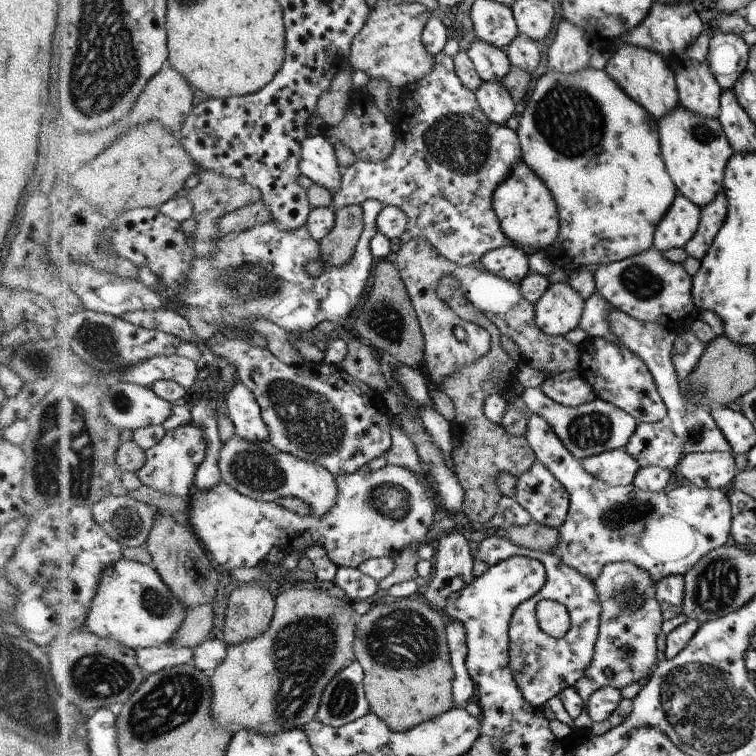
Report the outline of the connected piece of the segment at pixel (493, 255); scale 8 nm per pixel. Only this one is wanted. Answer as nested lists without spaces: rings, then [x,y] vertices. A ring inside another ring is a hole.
[[[516,244],[492,249],[480,261],[486,271],[515,283],[519,283],[531,273],[528,255]]]

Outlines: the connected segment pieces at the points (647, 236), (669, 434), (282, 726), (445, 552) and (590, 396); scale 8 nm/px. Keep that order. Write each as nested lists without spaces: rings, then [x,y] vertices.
[[[586,68],[576,74],[563,74],[558,70],[549,69],[536,82],[532,96],[528,98],[528,106],[518,115],[519,122],[517,133],[519,134],[520,146],[522,147],[522,160],[524,164],[546,184],[548,190],[555,197],[556,204],[559,206],[559,221],[564,222],[564,230],[560,230],[560,242],[554,246],[558,248],[558,256],[563,267],[580,268],[590,266],[596,268],[599,265],[610,265],[616,260],[624,260],[632,256],[644,253],[652,249],[652,234],[662,216],[666,214],[672,201],[678,196],[678,188],[675,186],[669,171],[664,168],[664,160],[660,158],[660,138],[658,138],[659,126],[648,118],[648,111],[640,103],[631,98],[614,78],[610,78],[605,69]]]
[[[662,422],[639,423],[634,436],[623,447],[641,467],[657,466],[673,471],[682,455],[680,448],[674,446],[674,433]]]
[[[296,586],[285,590],[277,598],[275,620],[270,630],[256,638],[236,646],[229,646],[226,662],[212,675],[214,702],[212,714],[222,726],[256,730],[260,734],[280,734],[288,730],[300,730],[316,720],[322,692],[342,669],[354,660],[354,608],[342,602],[340,596],[325,589],[314,590],[308,586]]]
[[[456,528],[438,538],[435,547],[436,564],[427,584],[428,590],[421,596],[436,608],[447,606],[447,599],[459,589],[474,581],[472,576],[472,552]]]
[[[577,369],[552,375],[540,387],[548,398],[567,407],[580,406],[599,398]]]

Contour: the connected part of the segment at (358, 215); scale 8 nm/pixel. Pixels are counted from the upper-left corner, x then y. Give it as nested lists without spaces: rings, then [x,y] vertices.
[[[348,205],[335,213],[335,225],[327,237],[319,240],[319,261],[326,270],[331,266],[344,266],[356,252],[360,236],[364,230],[363,208],[361,205]]]

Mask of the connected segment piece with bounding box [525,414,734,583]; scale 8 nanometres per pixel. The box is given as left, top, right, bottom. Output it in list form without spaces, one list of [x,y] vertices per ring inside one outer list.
[[[531,415],[525,437],[535,452],[535,458],[563,483],[570,495],[567,520],[558,528],[560,542],[554,548],[554,554],[580,574],[588,576],[591,581],[596,580],[600,576],[600,570],[610,562],[632,562],[634,566],[646,570],[656,583],[672,574],[684,576],[711,550],[728,542],[734,515],[731,513],[730,498],[722,490],[682,486],[670,492],[644,492],[633,484],[608,486],[584,470],[583,463],[564,446],[563,442],[560,442],[552,426],[542,416]]]

